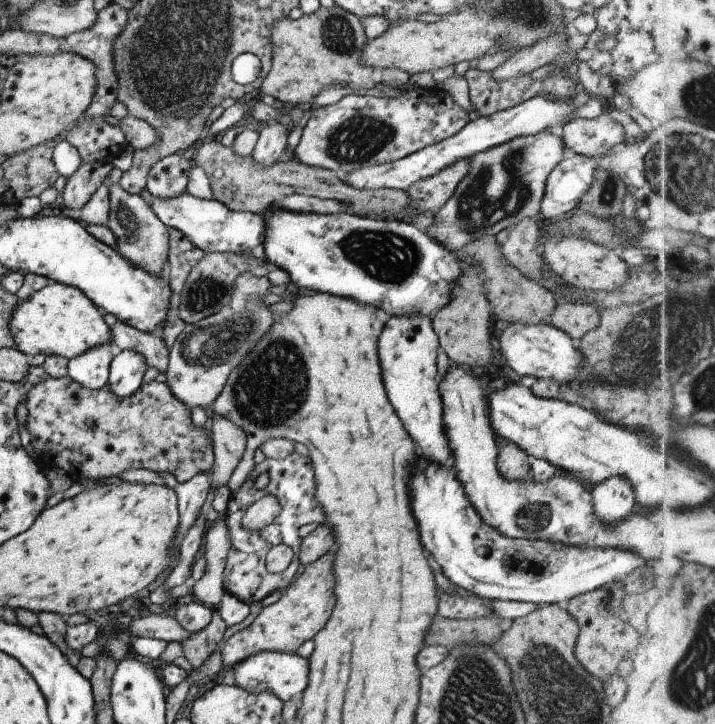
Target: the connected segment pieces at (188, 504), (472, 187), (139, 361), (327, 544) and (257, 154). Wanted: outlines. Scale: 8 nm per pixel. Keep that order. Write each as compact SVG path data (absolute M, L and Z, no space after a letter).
M212 470L195 474L190 480L178 483L174 488L179 500L179 532L175 533L175 548L179 548L183 536L201 514L200 508L204 506L212 488L211 472Z
M544 130L535 135L513 138L475 154L470 172L433 216L426 234L451 253L459 255L460 250L472 241L494 237L507 226L525 218L535 219L541 210L548 175L562 160L565 150L558 131Z
M132 349L121 350L111 360L107 385L118 398L130 396L142 386L147 368L143 354Z
M324 522L314 532L305 536L299 552L299 561L305 566L304 572L282 590L280 600L265 606L247 628L236 632L224 642L222 650L223 671L221 675L224 671L231 671L235 664L242 662L245 658L257 652L280 651L294 654L300 646L307 640L313 639L324 628L330 618L330 614L332 614L332 610L334 610L334 602L336 602L336 596L334 596L336 576L334 576L334 566L332 566L334 564L334 554L327 553L332 548L332 544L334 544L334 534L332 534L332 528L330 528L328 522Z
M276 121L268 123L259 133L253 155L258 164L268 166L278 161L280 154L287 150L287 138L289 132L284 124Z

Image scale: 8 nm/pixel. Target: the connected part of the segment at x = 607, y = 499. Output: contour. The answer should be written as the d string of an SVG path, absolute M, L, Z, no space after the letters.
M612 475L592 486L590 490L593 509L601 523L615 525L637 508L635 490L628 477Z

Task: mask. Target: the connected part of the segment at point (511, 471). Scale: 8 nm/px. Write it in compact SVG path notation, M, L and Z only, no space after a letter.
M507 441L497 454L497 469L509 481L523 479L531 470L532 457L514 442Z

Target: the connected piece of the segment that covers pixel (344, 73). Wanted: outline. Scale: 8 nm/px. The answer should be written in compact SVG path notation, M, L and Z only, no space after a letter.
M336 4L320 6L297 20L286 17L274 21L271 26L272 66L263 78L259 92L262 96L268 94L282 102L306 105L312 104L313 98L322 89L336 82L347 82L352 89L372 88L376 86L372 79L374 69L361 65L359 61L367 40L360 17Z

